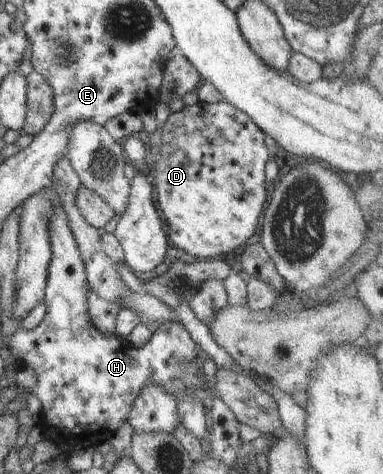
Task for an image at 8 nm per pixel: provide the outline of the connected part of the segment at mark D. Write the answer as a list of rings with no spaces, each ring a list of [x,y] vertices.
[[[223,100],[216,104],[197,102],[194,105],[185,106],[180,111],[172,112],[165,123],[162,124],[162,149],[157,160],[151,165],[151,181],[157,189],[159,207],[165,215],[165,233],[171,244],[183,249],[187,254],[195,255],[198,260],[211,260],[217,257],[235,256],[243,247],[256,238],[261,225],[261,215],[269,198],[270,189],[265,180],[265,163],[270,159],[270,153],[265,143],[266,133],[257,127],[257,124],[242,111]]]

